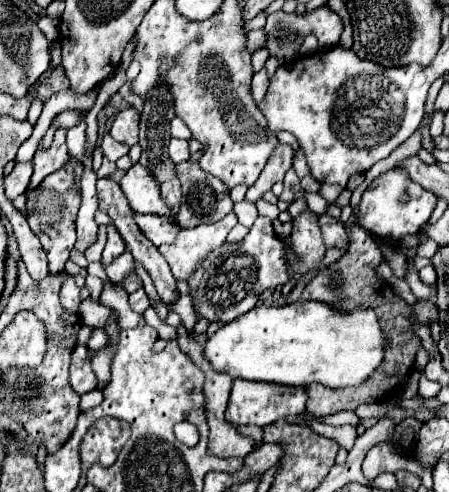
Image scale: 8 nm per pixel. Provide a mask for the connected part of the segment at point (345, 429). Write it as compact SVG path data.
M305 421L310 425L311 429L319 435L331 438L338 442L338 444L344 447L346 450L351 450L354 442L357 438L356 428L353 426L330 426L319 423L317 421Z

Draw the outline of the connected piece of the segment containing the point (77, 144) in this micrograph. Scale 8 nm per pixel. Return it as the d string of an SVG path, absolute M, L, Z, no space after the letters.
M81 120L75 128L67 130L67 146L73 158L77 158L83 166L91 166L91 158L85 156L85 120Z

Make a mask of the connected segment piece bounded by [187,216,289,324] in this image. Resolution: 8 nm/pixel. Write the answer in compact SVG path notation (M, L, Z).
M259 216L255 220L255 224L251 226L249 234L239 242L239 248L241 248L243 254L253 256L253 258L227 258L227 260L235 260L237 264L241 264L243 270L235 270L235 274L231 274L231 276L239 276L239 278L215 278L215 250L209 252L207 258L197 266L197 270L187 278L189 294L193 298L195 312L201 318L209 320L209 322L223 322L223 324L227 324L227 322L239 318L241 314L245 314L251 308L255 308L255 304L259 302L259 296L265 290L275 288L279 284L283 286L289 280L283 242L275 234L273 224L271 224L269 218Z

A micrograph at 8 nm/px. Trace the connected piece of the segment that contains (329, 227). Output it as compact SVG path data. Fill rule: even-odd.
M341 222L323 224L321 234L323 234L323 240L325 240L327 248L331 248L331 246L347 248L347 232L345 232L345 226Z

